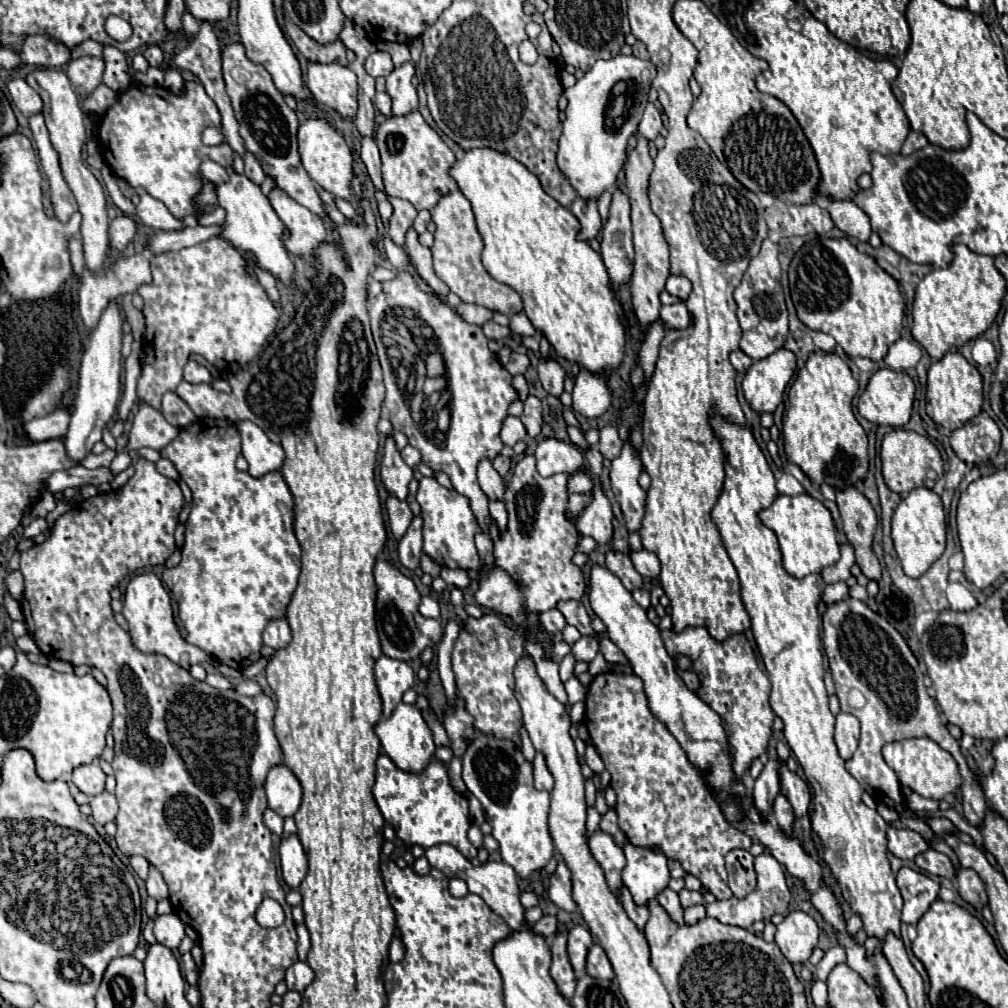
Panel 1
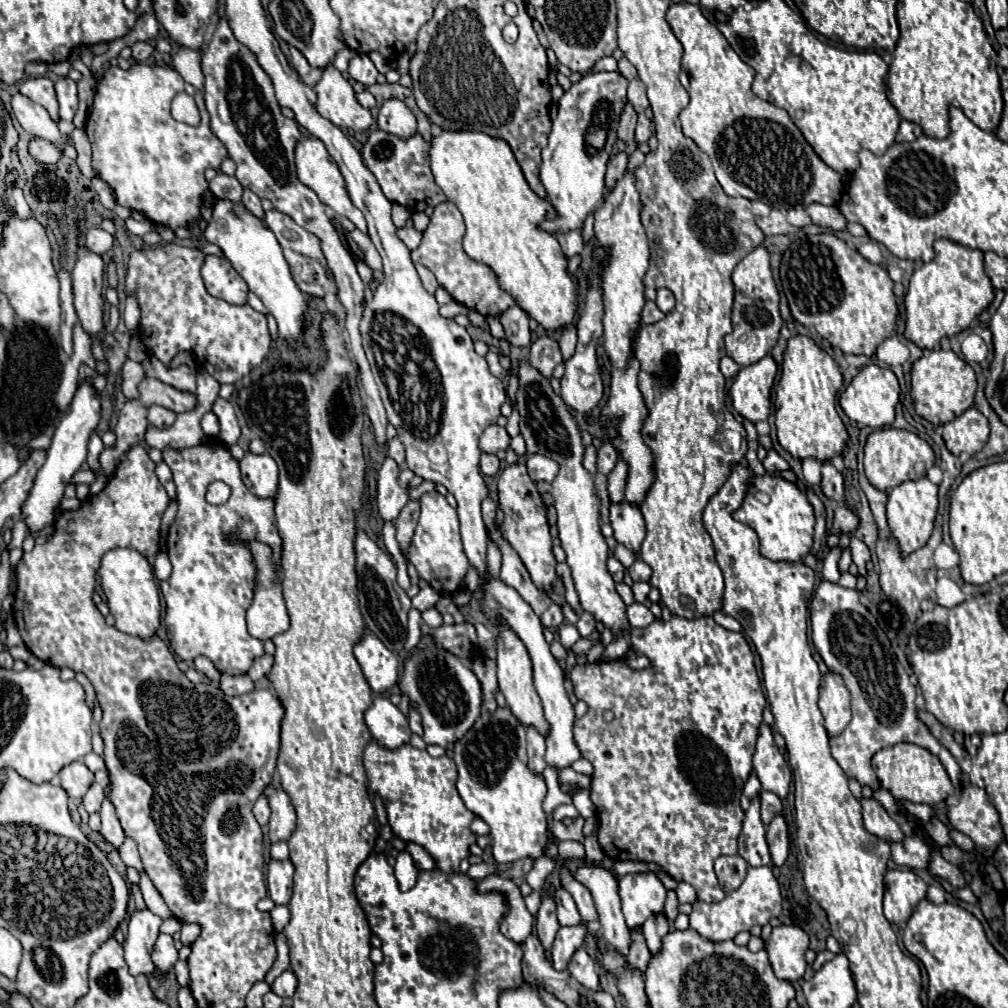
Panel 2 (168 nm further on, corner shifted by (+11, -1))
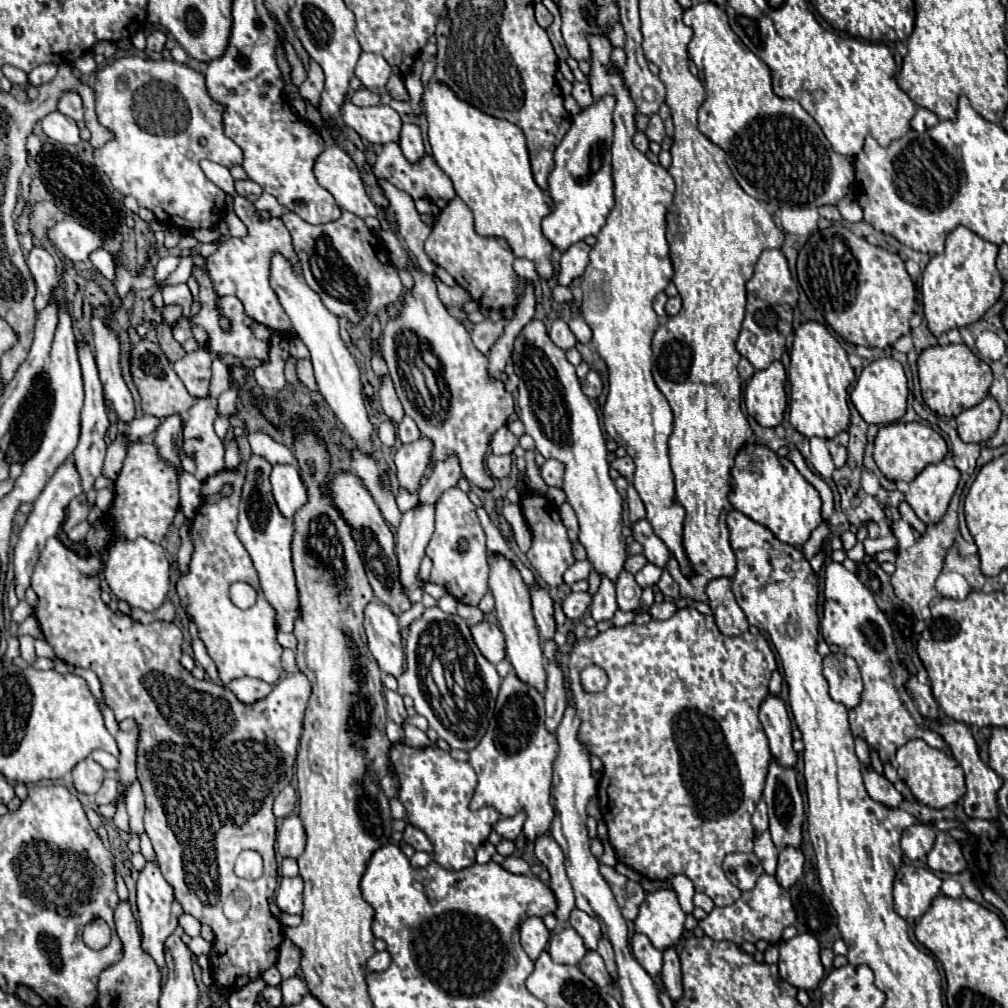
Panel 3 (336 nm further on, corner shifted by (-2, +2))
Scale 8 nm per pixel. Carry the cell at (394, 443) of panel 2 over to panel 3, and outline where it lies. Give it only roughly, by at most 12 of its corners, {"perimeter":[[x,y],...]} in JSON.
{"perimeter":[[409,416],[397,424],[403,444],[421,438],[417,424]]}

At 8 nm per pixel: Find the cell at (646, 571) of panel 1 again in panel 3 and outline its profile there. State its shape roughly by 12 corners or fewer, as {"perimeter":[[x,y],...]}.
{"perimeter":[[645,564],[635,580],[641,588],[657,584],[663,568]]}

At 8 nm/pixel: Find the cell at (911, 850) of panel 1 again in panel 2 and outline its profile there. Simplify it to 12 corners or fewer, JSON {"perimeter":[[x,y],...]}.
{"perimeter":[[860,797],[864,827],[890,843],[904,839],[876,799]]}

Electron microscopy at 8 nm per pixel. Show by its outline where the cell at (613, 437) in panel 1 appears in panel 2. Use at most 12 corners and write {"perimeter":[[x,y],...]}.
{"perimeter":[[608,441],[598,449],[598,471],[608,475],[618,461]]}

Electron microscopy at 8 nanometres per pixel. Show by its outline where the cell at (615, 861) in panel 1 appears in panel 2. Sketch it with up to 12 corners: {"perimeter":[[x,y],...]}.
{"perimeter":[[594,863],[576,879],[596,899],[602,937],[620,955],[632,947],[618,881]]}

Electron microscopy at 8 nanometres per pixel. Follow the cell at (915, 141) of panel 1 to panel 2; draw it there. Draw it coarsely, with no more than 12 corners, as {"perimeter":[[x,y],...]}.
{"perimeter":[[902,121],[896,141],[912,141],[922,135],[922,127]]}

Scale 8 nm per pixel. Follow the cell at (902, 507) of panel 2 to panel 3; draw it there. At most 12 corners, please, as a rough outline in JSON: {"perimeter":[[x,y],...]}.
{"perimeter":[[927,466],[905,496],[927,526],[943,520],[959,470]]}

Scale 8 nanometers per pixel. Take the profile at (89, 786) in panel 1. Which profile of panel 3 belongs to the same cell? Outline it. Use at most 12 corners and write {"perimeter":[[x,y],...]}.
{"perimeter":[[89,756],[73,768],[77,792],[95,794],[105,770]]}

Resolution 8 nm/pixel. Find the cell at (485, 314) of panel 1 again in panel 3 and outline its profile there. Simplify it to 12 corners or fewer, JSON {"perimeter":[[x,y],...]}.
{"perimeter":[[437,278],[437,292],[445,306],[461,308],[469,300],[461,286],[449,288]]}

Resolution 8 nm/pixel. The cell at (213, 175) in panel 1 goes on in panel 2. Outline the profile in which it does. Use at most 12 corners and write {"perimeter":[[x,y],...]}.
{"perimeter":[[218,173],[210,191],[218,199],[240,201],[242,185],[236,177]]}

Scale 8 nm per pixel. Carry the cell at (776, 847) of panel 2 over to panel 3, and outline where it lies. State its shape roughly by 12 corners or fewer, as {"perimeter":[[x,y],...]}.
{"perimeter":[[785,846],[779,854],[777,880],[783,888],[803,872],[803,852]]}

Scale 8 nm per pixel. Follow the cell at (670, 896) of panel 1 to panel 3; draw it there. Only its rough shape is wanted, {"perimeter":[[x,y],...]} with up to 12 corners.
{"perimeter":[[675,948],[663,952],[663,982],[675,1002],[681,996],[681,962]]}

